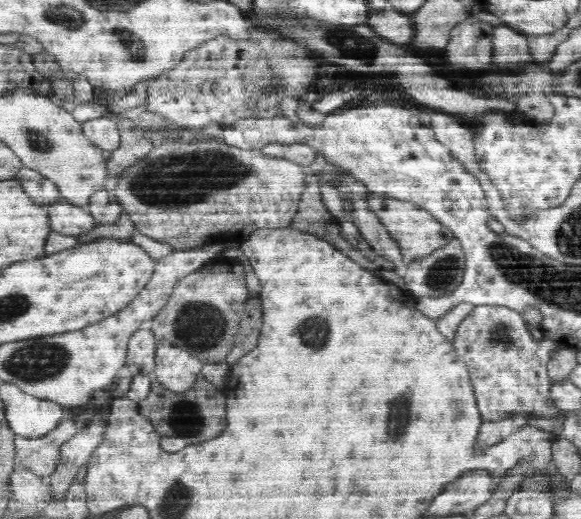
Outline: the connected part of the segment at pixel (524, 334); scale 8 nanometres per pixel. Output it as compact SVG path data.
M480 305L476 306L459 325L453 346L458 358L462 359L468 368L477 407L484 422L496 421L502 415L506 415L506 411L518 411L518 409L536 408L542 417L553 417L557 412L555 409L549 409L543 399L550 381L547 365L552 357L552 351L556 351L559 344L545 332L541 339L534 339L526 322L522 312L517 309L505 305Z

